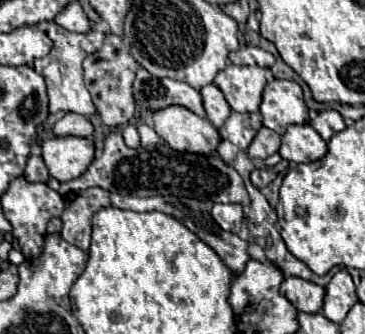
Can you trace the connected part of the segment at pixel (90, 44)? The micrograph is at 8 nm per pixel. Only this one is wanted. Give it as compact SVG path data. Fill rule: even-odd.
M52 22L52 28L48 30L48 36L52 38L54 46L50 50L48 56L40 58L34 62L34 70L44 74L44 70L48 68L48 64L52 60L58 62L58 78L50 78L46 76L46 84L48 84L48 98L50 98L50 114L56 114L58 110L62 112L78 112L78 114L84 114L84 116L92 116L96 112L94 104L92 104L92 98L90 98L90 92L86 90L84 86L84 72L82 72L82 62L88 54L100 50L106 34L104 32L98 32L98 30L90 30L86 34L76 34L76 32L68 32L64 30L62 26L54 24Z

